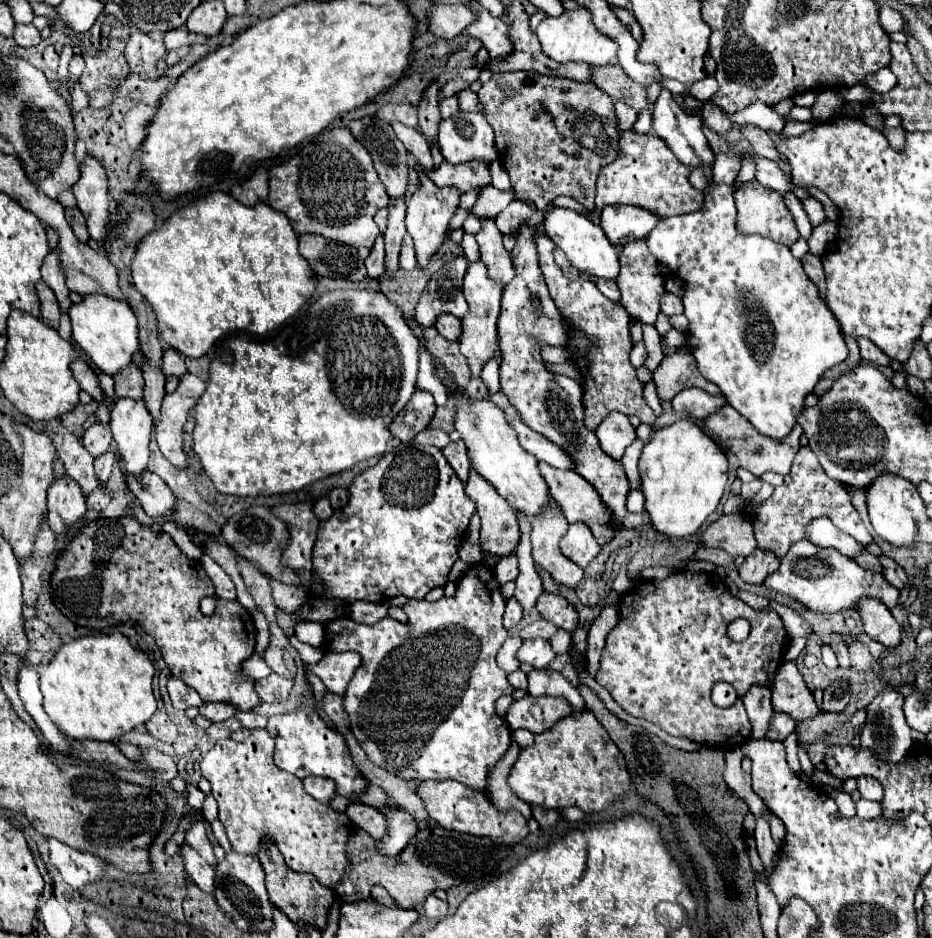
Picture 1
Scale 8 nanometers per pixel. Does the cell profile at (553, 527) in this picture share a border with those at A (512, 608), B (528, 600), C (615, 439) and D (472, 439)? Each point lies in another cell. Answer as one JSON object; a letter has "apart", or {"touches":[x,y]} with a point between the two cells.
{"A":"apart","B":{"touches":[531,542]},"C":"apart","D":{"touches":[542,509]}}

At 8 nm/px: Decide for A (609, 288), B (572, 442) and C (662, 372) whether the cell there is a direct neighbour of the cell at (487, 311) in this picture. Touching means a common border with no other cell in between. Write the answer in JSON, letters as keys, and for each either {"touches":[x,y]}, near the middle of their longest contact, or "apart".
{"A":"apart","B":{"touches":[497,320]},"C":"apart"}

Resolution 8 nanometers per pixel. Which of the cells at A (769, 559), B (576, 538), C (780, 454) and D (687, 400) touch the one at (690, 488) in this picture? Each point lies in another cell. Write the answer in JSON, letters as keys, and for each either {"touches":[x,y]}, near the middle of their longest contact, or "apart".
{"A":"apart","B":"apart","C":{"touches":[712,437]},"D":{"touches":[691,417]}}

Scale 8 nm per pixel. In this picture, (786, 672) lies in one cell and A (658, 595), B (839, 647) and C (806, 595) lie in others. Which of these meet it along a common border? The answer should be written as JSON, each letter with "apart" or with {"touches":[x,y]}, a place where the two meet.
{"A":{"touches":[775,675]},"B":"apart","C":"apart"}

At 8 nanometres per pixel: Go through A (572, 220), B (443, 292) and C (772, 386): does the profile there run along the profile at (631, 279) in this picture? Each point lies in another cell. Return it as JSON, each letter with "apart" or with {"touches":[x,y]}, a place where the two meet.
{"A":{"touches":[620,264]},"B":"apart","C":{"touches":[651,251]}}

